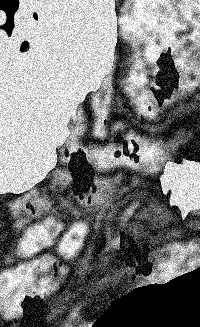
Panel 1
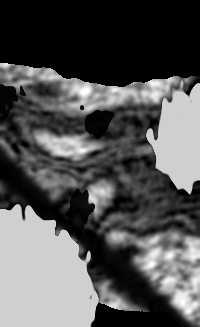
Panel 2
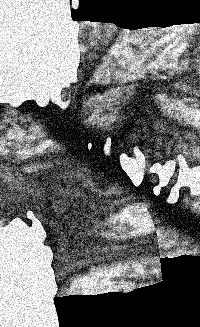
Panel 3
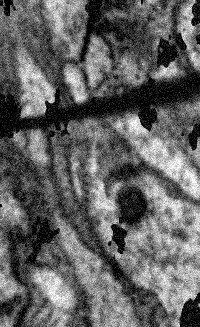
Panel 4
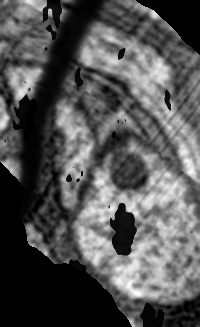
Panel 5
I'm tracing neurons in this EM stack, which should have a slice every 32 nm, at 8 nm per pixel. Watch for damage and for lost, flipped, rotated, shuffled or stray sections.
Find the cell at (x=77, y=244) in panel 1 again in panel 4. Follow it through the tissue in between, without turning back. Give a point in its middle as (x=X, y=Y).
(x=74, y=81)

